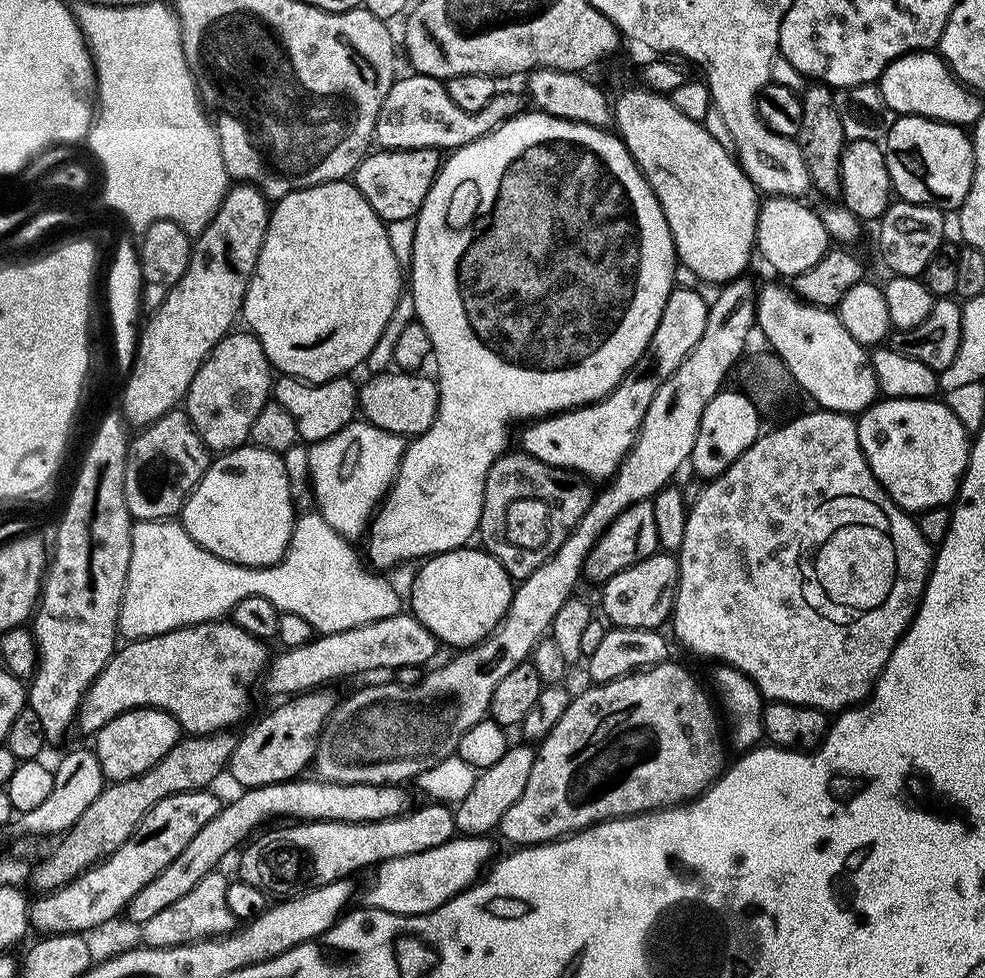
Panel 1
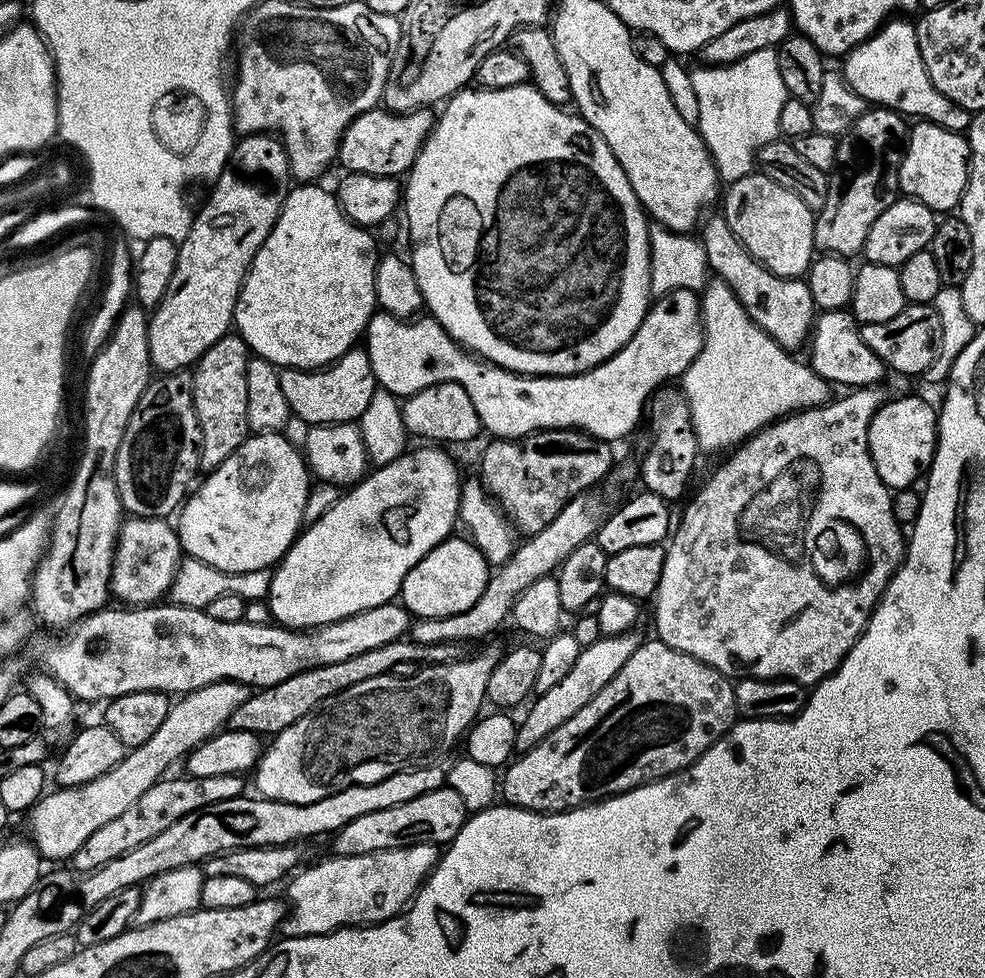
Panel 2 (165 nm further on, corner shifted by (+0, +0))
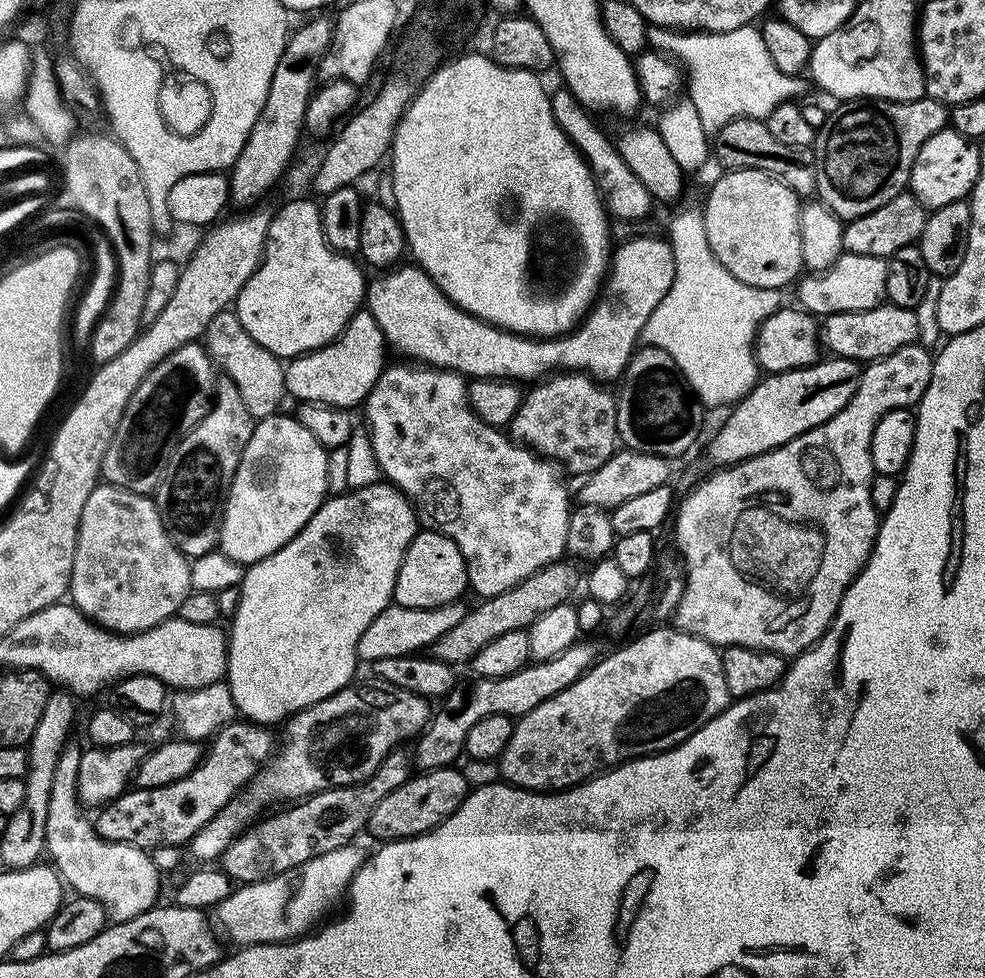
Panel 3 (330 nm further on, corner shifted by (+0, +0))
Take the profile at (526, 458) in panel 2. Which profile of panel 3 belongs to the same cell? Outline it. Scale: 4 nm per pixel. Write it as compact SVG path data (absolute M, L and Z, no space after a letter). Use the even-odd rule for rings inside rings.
M560 370L539 382L523 393L518 414L514 414L510 425L510 435L513 440L529 447L534 452L559 462L569 473L597 472L604 463L618 451L616 435L616 396L608 393L601 381L591 377L586 372Z

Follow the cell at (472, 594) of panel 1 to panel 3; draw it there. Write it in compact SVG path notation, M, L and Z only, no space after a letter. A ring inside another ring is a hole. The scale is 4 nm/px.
M417 531L402 558L402 566L392 591L393 601L407 608L437 608L457 603L461 599L460 595L468 591L468 571L462 550L458 550L458 546L454 546L454 542L441 532Z

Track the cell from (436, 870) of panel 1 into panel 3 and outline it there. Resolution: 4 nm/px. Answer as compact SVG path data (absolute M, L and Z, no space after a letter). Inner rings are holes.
M353 842L346 846L338 846L338 850L330 850L327 854L318 854L318 858L310 858L310 862L302 862L302 866L298 866L294 870L286 870L268 880L259 880L233 887L230 896L214 909L214 920L219 931L225 937L228 935L236 943L236 946L283 944L289 940L309 935L329 915L327 912L339 900L341 903L345 899L354 874L358 874L358 870L364 865L366 852L363 852L358 845L359 843Z

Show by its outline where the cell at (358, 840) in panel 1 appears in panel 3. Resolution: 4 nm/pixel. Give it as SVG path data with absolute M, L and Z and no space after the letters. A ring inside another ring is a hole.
M456 766L413 774L406 783L398 786L398 790L386 794L386 798L382 798L378 806L374 806L368 819L367 835L372 835L376 842L387 842L426 834L437 828L443 820L450 818L450 814L454 814L458 806L462 806L469 791L468 780Z

